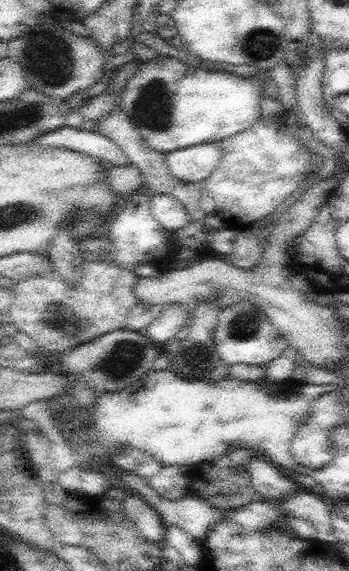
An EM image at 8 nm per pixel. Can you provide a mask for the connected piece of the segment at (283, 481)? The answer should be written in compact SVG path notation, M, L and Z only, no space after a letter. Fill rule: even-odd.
M266 457L250 462L249 474L257 492L270 502L296 495L304 490L294 477L284 475L283 470Z

